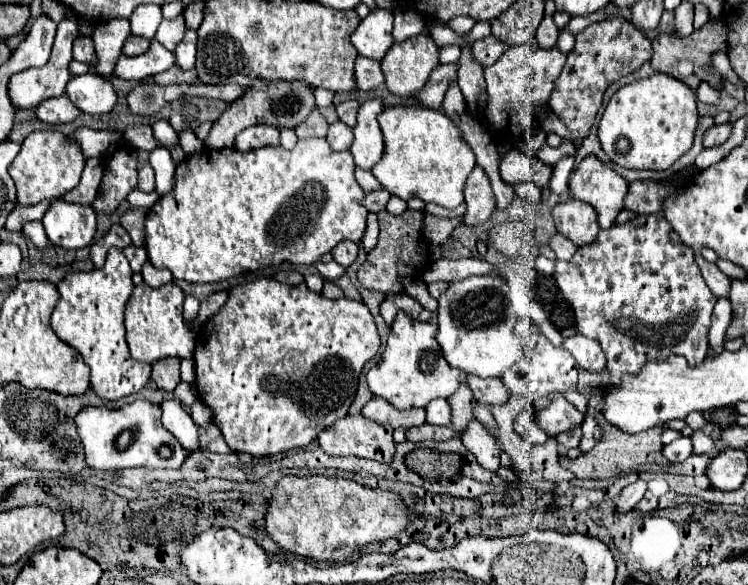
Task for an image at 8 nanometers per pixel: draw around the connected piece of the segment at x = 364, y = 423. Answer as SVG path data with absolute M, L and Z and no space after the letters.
M348 415L324 429L318 435L318 445L328 455L356 455L382 463L388 463L396 449L392 431L362 415Z

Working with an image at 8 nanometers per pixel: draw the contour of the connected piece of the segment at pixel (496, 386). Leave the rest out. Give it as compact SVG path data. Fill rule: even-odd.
M468 375L466 383L472 389L474 399L482 405L504 405L508 401L508 393L500 379L480 379L480 377Z

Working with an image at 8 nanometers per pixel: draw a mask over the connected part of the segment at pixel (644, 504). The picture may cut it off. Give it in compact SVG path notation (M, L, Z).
M648 491L646 497L638 501L636 511L640 511L640 513L652 513L652 511L656 511L656 507L658 507L658 497L654 497L654 495Z

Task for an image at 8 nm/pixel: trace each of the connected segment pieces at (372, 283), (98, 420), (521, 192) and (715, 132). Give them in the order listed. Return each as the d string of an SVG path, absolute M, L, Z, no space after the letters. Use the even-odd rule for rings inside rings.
M380 211L380 237L378 245L366 255L364 265L358 269L358 281L370 289L378 291L382 295L400 295L404 293L404 279L420 281L424 271L428 271L432 263L430 245L424 241L422 229L424 229L424 211L404 211L402 215L392 215L388 211Z
M134 401L122 409L106 409L106 407L84 407L76 415L78 435L84 445L84 461L92 469L130 469L130 467L150 467L150 469L178 469L184 459L186 451L168 433L160 421L160 407L150 401ZM120 435L130 437L130 441L120 449L118 439ZM168 445L172 449L170 459L160 457L160 447Z
M518 183L516 187L514 187L514 191L516 191L516 195L518 197L522 197L522 199L528 199L528 201L532 201L532 203L540 203L540 191L536 189L536 185L534 183Z
M726 123L726 125L714 125L710 127L706 133L704 133L704 147L716 147L716 145L722 145L730 139L732 135L732 125Z

